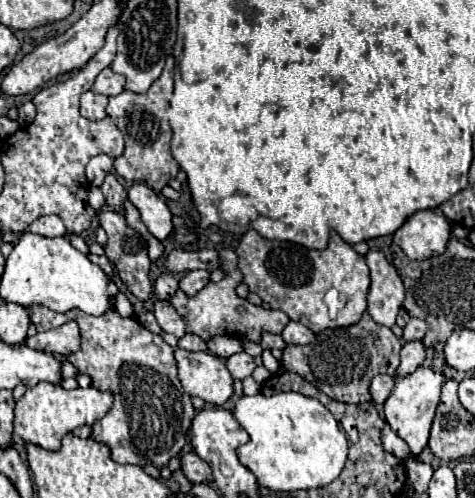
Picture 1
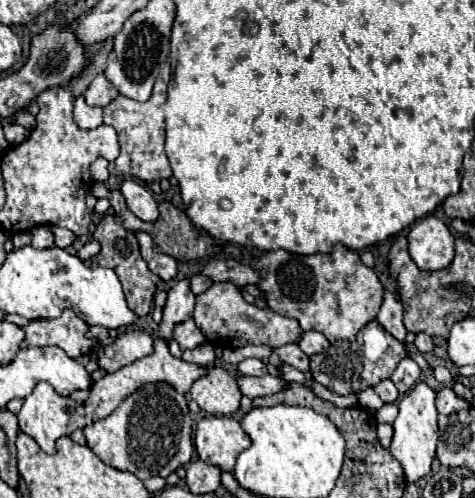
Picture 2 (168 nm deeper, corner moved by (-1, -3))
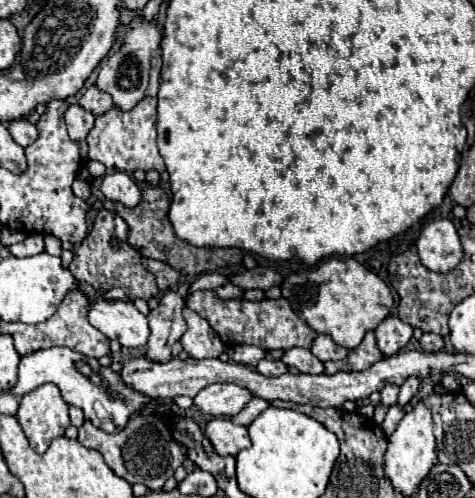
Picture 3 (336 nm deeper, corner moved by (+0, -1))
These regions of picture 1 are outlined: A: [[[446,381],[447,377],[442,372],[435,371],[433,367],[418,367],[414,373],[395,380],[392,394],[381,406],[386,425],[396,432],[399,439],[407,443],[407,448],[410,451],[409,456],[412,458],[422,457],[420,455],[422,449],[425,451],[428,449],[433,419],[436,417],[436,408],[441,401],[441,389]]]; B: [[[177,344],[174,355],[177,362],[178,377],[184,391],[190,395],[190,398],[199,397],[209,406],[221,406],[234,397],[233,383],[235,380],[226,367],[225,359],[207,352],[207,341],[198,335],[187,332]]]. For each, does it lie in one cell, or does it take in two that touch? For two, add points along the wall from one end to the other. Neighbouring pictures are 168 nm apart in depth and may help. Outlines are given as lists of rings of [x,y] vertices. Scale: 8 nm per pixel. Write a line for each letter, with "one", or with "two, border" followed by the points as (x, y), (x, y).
A: one
B: two, border (177, 346), (185, 350), (206, 351)

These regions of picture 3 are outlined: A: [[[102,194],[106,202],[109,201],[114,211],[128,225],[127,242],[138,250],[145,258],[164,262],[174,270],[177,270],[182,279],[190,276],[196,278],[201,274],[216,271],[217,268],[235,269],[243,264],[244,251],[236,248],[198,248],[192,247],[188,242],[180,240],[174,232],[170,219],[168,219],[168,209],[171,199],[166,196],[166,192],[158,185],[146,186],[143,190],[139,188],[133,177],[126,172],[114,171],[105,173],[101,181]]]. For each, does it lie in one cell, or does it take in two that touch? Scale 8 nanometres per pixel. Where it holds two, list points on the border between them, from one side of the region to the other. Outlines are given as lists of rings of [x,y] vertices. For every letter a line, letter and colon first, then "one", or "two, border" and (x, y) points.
A: two, border (141, 190), (139, 202), (132, 207), (117, 201), (111, 204)

